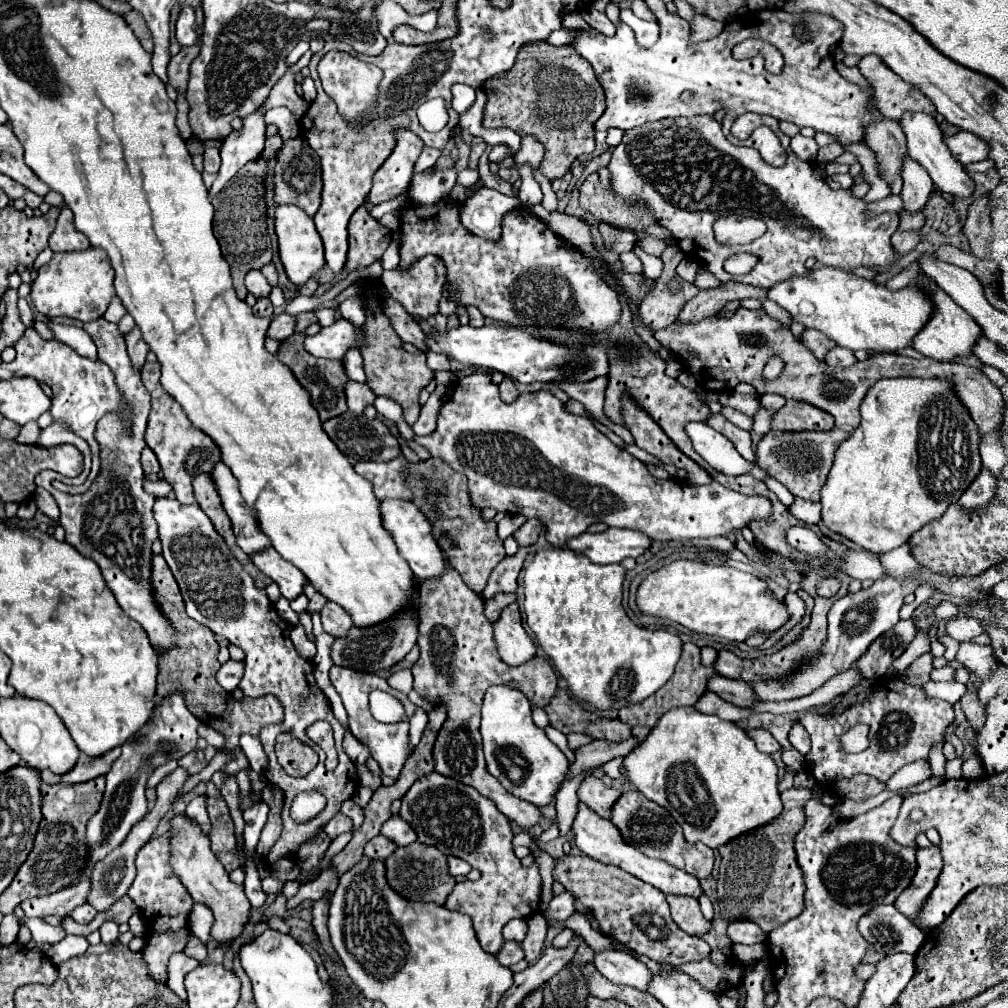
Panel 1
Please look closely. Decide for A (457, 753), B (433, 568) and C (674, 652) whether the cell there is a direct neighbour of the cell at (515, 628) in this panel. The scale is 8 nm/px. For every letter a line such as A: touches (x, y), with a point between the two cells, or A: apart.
A: touches (499, 654)
B: apart
C: touches (533, 638)

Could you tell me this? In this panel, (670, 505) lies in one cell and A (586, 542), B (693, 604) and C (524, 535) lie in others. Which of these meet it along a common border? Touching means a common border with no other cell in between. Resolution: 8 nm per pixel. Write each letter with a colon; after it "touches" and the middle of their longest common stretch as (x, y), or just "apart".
A: touches (632, 529)
B: apart
C: touches (541, 519)

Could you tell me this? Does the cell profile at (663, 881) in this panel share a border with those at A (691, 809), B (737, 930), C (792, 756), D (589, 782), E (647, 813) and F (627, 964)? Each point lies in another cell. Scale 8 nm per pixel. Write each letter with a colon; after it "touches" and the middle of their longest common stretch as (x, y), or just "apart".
A: apart
B: apart
C: apart
D: touches (593, 810)
E: touches (651, 857)
F: apart

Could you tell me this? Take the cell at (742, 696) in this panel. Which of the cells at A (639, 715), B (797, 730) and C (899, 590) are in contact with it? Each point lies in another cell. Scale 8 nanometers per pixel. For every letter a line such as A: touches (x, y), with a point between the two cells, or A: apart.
A: touches (709, 679)
B: apart
C: touches (754, 692)

